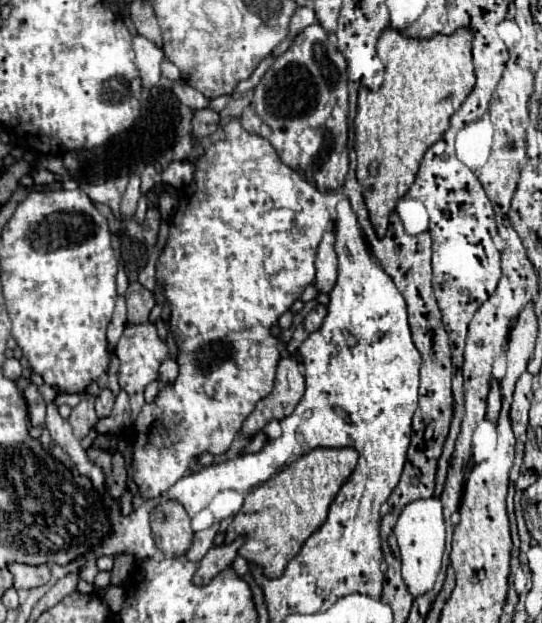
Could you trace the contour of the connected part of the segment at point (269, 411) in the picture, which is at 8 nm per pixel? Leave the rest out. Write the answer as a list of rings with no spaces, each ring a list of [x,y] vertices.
[[[294,357],[280,359],[274,389],[266,399],[258,401],[256,409],[250,413],[250,417],[246,417],[242,425],[242,435],[252,437],[258,431],[262,431],[268,421],[272,419],[280,421],[288,417],[302,399],[304,389],[306,385],[304,385],[304,375],[300,371],[300,363]]]

